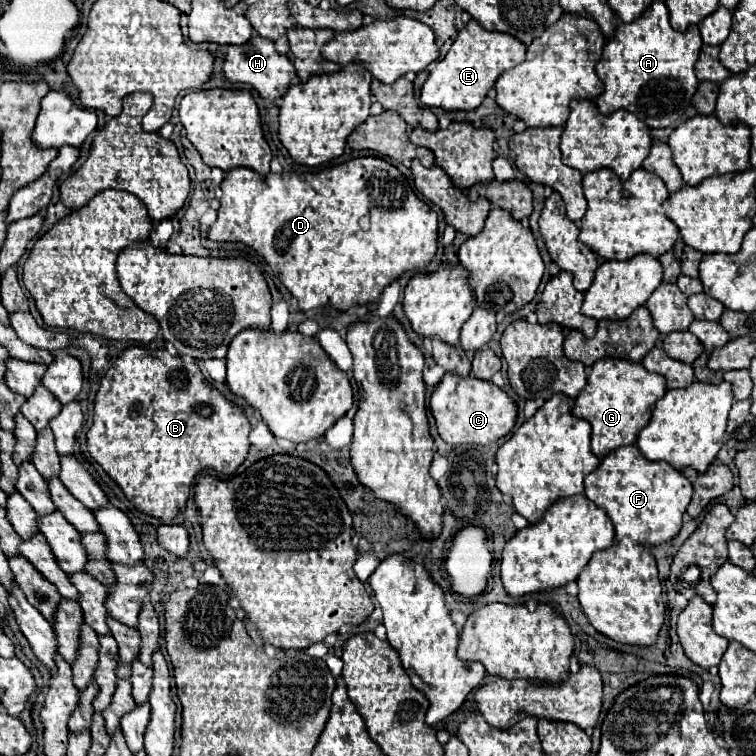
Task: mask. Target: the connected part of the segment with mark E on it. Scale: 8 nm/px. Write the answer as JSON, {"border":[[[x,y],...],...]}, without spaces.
{"border":[[[469,20],[457,34],[447,56],[435,64],[421,88],[423,106],[439,106],[445,110],[473,110],[481,104],[497,76],[525,58],[525,44],[505,32],[485,30],[477,20]]]}

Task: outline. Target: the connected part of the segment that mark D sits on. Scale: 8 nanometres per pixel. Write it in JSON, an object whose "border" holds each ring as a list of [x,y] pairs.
{"border":[[[359,156],[353,158],[349,162],[343,164],[335,164],[329,168],[321,168],[315,172],[305,172],[305,174],[267,174],[267,180],[259,174],[255,174],[255,170],[247,170],[247,168],[235,168],[229,170],[225,174],[225,180],[221,182],[221,190],[223,196],[219,200],[219,210],[217,210],[217,220],[215,224],[209,228],[209,238],[211,240],[221,240],[221,242],[229,242],[229,240],[239,240],[247,246],[251,246],[253,250],[257,250],[273,268],[273,272],[279,276],[279,280],[287,286],[287,290],[297,298],[299,302],[299,310],[307,312],[307,310],[315,310],[321,308],[325,304],[331,304],[337,310],[347,310],[353,304],[367,304],[373,302],[381,296],[383,288],[387,284],[391,284],[393,280],[397,280],[403,272],[415,272],[415,270],[423,270],[427,266],[427,262],[433,258],[435,250],[437,250],[437,212],[431,210],[429,204],[425,204],[423,200],[417,198],[417,194],[413,192],[413,188],[409,186],[407,178],[385,158],[379,156]]]}

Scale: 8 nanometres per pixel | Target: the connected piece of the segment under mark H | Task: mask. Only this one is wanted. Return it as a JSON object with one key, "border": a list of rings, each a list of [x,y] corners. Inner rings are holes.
{"border":[[[253,34],[249,38],[249,42],[245,42],[245,44],[229,46],[223,70],[225,70],[225,76],[229,82],[251,84],[263,98],[269,98],[269,100],[277,100],[279,96],[283,96],[285,90],[289,88],[291,80],[297,76],[289,56],[279,54],[275,50],[273,42],[267,42],[267,38],[263,38],[259,34]]]}

